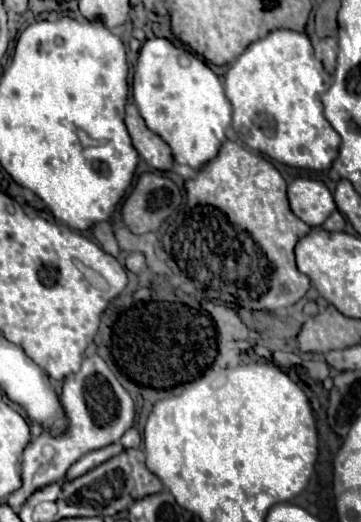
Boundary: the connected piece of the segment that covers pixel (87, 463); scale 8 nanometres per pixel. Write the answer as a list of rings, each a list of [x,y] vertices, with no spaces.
[[[116,442],[116,444],[110,444],[108,448],[100,448],[96,452],[88,452],[76,464],[72,464],[72,468],[68,468],[68,472],[66,472],[64,478],[66,480],[74,480],[76,476],[82,476],[84,472],[90,472],[92,468],[100,466],[104,460],[110,460],[112,456],[120,454],[122,450],[124,450],[124,446],[120,442]]]

